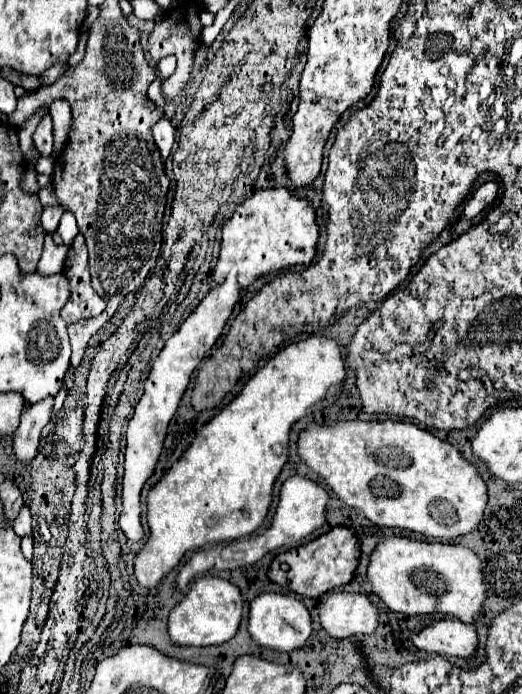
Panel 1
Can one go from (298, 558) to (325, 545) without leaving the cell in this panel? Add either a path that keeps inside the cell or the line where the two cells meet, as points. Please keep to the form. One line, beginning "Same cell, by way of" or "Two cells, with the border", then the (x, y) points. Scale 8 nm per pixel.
Same cell, by way of (305, 566)

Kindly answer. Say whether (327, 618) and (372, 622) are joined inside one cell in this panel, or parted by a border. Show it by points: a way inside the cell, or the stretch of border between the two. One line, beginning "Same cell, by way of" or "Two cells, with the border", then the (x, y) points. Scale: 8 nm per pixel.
Same cell, by way of (349, 619)

